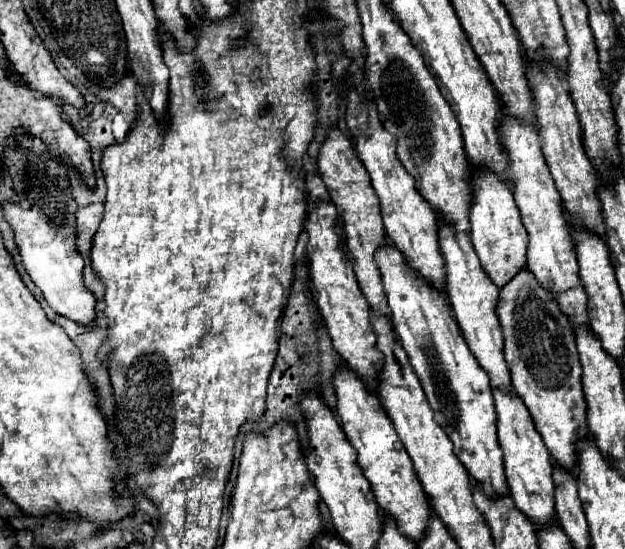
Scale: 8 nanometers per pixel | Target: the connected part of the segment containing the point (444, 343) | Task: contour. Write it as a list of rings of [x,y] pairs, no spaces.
[[[386,244],[376,252],[376,264],[382,272],[394,332],[422,382],[436,422],[444,428],[454,444],[454,454],[464,464],[468,474],[480,484],[486,496],[510,496],[502,470],[502,450],[498,450],[496,414],[488,374],[468,350],[468,344],[464,342],[452,316],[448,298],[418,278],[418,274],[406,266],[404,256],[392,244]]]

